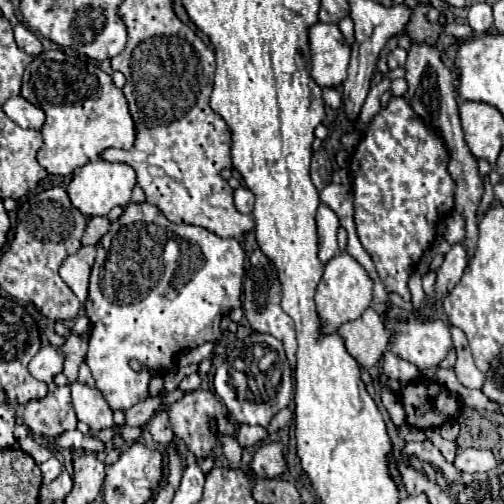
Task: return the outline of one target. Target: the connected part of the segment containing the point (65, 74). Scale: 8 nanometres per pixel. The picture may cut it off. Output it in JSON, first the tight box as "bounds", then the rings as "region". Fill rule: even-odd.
{"bounds":[22,49,134,175],"region":[[[60,49],[42,51],[32,59],[32,63],[24,71],[22,79],[22,93],[26,101],[40,107],[46,113],[46,121],[42,127],[44,143],[38,151],[38,163],[52,175],[72,175],[76,169],[100,157],[100,153],[108,147],[130,149],[134,141],[134,125],[128,113],[128,103],[124,101],[122,91],[112,83],[112,77],[106,75],[100,67],[92,65],[90,77],[84,77],[82,63],[78,57],[70,57]]]}

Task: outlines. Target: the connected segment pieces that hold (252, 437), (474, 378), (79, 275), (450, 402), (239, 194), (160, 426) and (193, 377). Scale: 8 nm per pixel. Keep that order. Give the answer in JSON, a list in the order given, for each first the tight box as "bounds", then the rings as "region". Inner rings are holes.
[{"bounds":[236,425,268,447],"region":[[[242,425],[240,427],[240,431],[238,431],[238,435],[236,435],[236,439],[238,439],[238,443],[242,445],[242,447],[256,447],[262,439],[266,439],[268,437],[268,431],[264,429],[264,427],[250,427],[250,425]]]},{"bounds":[450,327,484,389],"region":[[[450,327],[450,333],[452,333],[452,343],[454,343],[456,355],[458,355],[456,365],[454,365],[454,373],[456,373],[458,381],[468,389],[482,389],[484,373],[474,365],[474,357],[470,353],[466,335],[458,327]]]},{"bounds":[60,245,96,303],"region":[[[88,245],[88,247],[80,247],[60,265],[62,281],[72,289],[72,293],[78,297],[80,303],[86,303],[88,299],[88,277],[94,259],[96,259],[96,247]]]},{"bounds":[400,379,460,429],"region":[[[420,379],[418,383],[410,383],[402,387],[400,391],[400,403],[406,413],[406,423],[416,429],[432,429],[432,427],[442,427],[444,423],[458,419],[460,417],[460,401],[440,383]]]},{"bounds":[234,187,254,215],"region":[[[240,187],[234,191],[234,205],[240,213],[246,213],[250,215],[252,209],[254,209],[254,193],[248,189],[248,187]]]},{"bounds":[146,411,174,443],"region":[[[160,411],[156,413],[148,423],[146,423],[146,429],[150,431],[150,435],[154,437],[156,443],[170,443],[174,439],[174,433],[172,433],[172,425],[168,421],[168,413],[166,411]]]},{"bounds":[178,373,200,391],"region":[[[190,373],[188,377],[184,377],[182,381],[180,381],[180,385],[178,385],[178,389],[180,391],[194,391],[194,389],[198,389],[200,387],[200,377],[198,377],[198,373]]]}]

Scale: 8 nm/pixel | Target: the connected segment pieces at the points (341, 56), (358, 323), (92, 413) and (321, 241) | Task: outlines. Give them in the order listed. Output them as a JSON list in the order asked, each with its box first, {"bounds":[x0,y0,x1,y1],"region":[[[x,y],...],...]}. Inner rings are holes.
[{"bounds":[310,23,350,87],"region":[[[316,23],[310,29],[312,79],[320,87],[340,87],[346,81],[350,45],[344,41],[338,25]]]},{"bounds":[338,309,388,369],"region":[[[366,309],[360,319],[344,323],[338,333],[344,339],[346,351],[366,369],[376,365],[388,347],[386,329],[374,309]]]},{"bounds":[72,381,114,429],"region":[[[78,381],[72,383],[72,405],[78,421],[84,421],[90,429],[114,427],[112,409],[96,387],[90,387]]]},{"bounds":[316,205,340,265],"region":[[[320,205],[318,207],[318,215],[316,215],[316,223],[318,223],[318,259],[326,265],[332,257],[340,255],[338,249],[338,241],[336,241],[336,233],[338,233],[338,217],[334,215],[334,211],[328,205]]]}]

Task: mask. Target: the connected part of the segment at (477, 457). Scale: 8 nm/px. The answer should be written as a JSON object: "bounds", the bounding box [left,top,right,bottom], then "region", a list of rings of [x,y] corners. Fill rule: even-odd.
{"bounds":[456,449,498,473],"region":[[[464,449],[456,455],[456,469],[462,473],[486,473],[498,465],[492,451],[484,449]]]}

